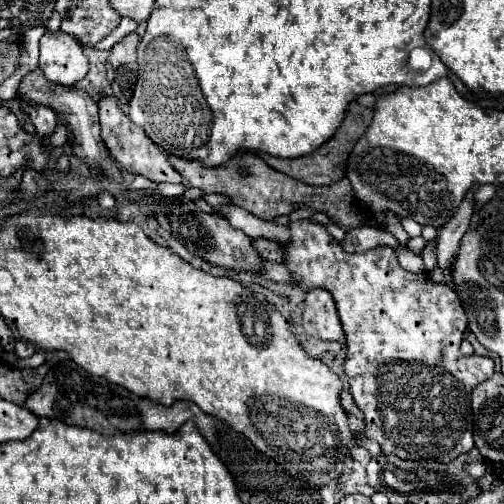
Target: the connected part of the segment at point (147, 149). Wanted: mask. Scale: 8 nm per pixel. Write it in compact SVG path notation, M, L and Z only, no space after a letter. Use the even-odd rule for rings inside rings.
M101 94L97 100L99 106L99 126L101 126L101 138L103 144L107 146L107 150L111 152L113 158L117 158L117 162L121 162L129 172L133 174L141 174L153 182L175 182L179 184L183 178L177 174L177 170L169 164L167 154L163 154L157 144L153 144L153 140L149 140L149 136L143 132L143 128L139 128L137 124L133 124L117 106L117 102L111 96Z

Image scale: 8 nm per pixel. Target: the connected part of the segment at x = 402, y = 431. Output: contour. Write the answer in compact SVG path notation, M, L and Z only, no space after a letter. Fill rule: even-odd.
M289 226L291 230L291 244L285 248L287 250L287 262L285 266L295 274L295 284L299 288L303 288L305 292L313 290L313 288L323 288L327 292L331 292L331 296L335 298L337 310L339 310L339 318L347 336L347 358L345 358L345 374L349 378L351 384L351 394L353 400L357 402L357 406L361 408L361 412L365 414L365 436L379 442L383 454L395 454L403 460L433 460L433 462L451 462L461 454L467 454L469 450L475 448L473 444L473 420L471 420L471 390L481 384L483 380L487 380L489 376L493 376L493 360L491 358L481 358L481 356L463 356L459 352L465 328L467 328L467 316L461 308L461 302L457 298L457 294L447 286L447 284L437 284L431 280L431 276L427 272L421 274L413 274L401 268L397 254L393 248L387 246L377 246L365 254L345 254L343 248L339 246L337 240L331 238L331 234L323 228L323 226Z

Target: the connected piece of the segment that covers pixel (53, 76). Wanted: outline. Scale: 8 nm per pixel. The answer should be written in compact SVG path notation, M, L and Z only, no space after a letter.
M59 30L47 32L41 38L39 68L47 80L61 86L75 86L87 74L89 60L77 40Z

